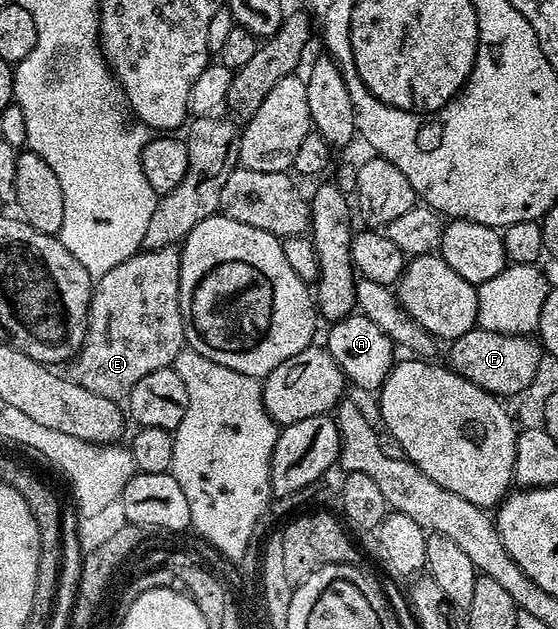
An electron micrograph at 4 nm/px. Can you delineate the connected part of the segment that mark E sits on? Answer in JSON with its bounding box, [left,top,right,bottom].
[67,246,186,400]

